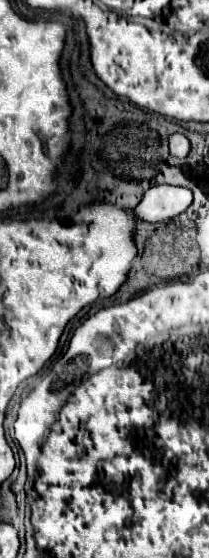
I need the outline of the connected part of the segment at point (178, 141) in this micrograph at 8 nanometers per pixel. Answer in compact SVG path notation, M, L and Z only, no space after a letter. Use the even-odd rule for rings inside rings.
M175 132L175 134L171 134L171 138L169 138L169 150L171 150L173 156L185 160L187 154L189 154L189 150L191 150L191 144L189 144L187 136L183 136L181 132Z

